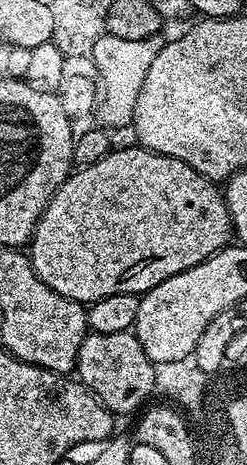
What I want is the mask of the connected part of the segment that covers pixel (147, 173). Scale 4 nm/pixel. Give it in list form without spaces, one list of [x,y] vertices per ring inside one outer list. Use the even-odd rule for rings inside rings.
[[[132,147],[121,148],[118,152],[117,149],[110,150],[99,162],[78,167],[62,182],[57,193],[50,198],[40,220],[37,221],[33,238],[27,245],[27,255],[33,264],[35,274],[39,274],[39,278],[43,278],[43,282],[47,282],[47,286],[51,286],[51,290],[55,290],[55,294],[63,294],[63,298],[71,298],[88,306],[94,300],[102,300],[111,294],[144,294],[155,286],[159,286],[159,282],[167,282],[167,278],[191,270],[191,266],[199,266],[208,256],[214,256],[216,252],[220,252],[230,243],[229,211],[225,205],[222,189],[214,181],[191,170],[191,166],[187,166],[187,162],[179,162],[174,156],[160,156],[157,152],[151,152],[147,148]]]

